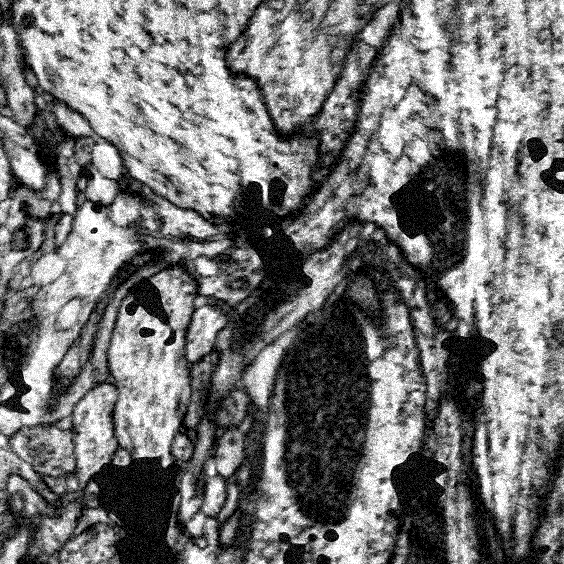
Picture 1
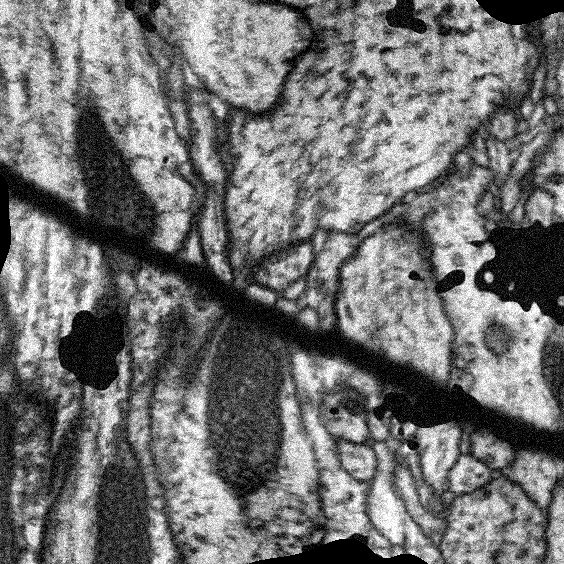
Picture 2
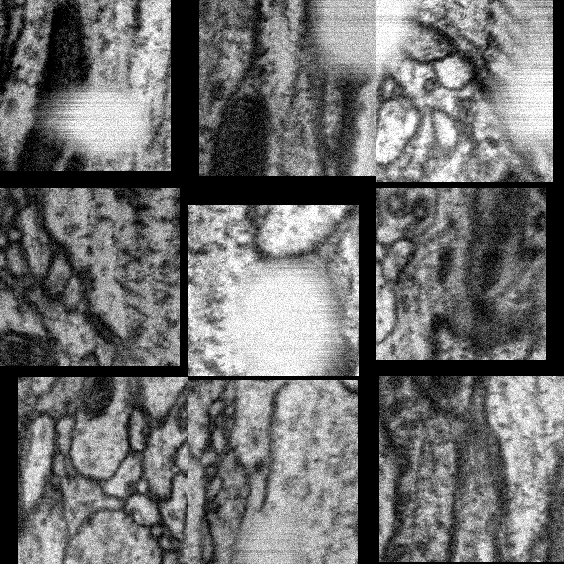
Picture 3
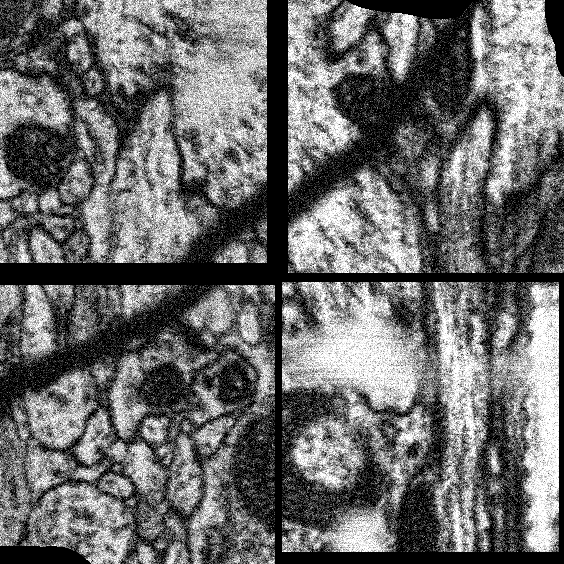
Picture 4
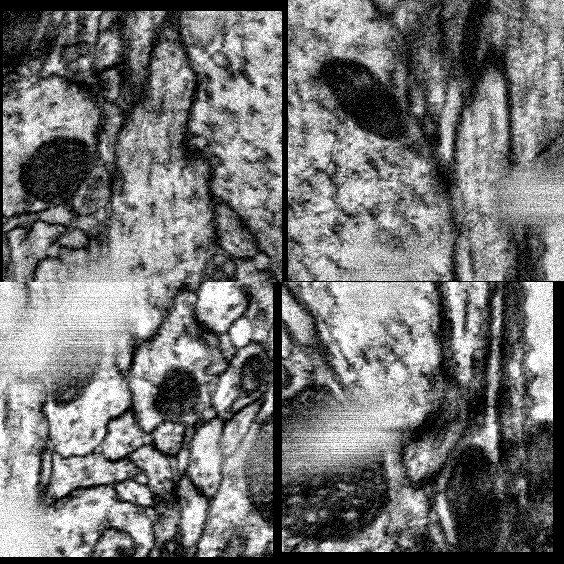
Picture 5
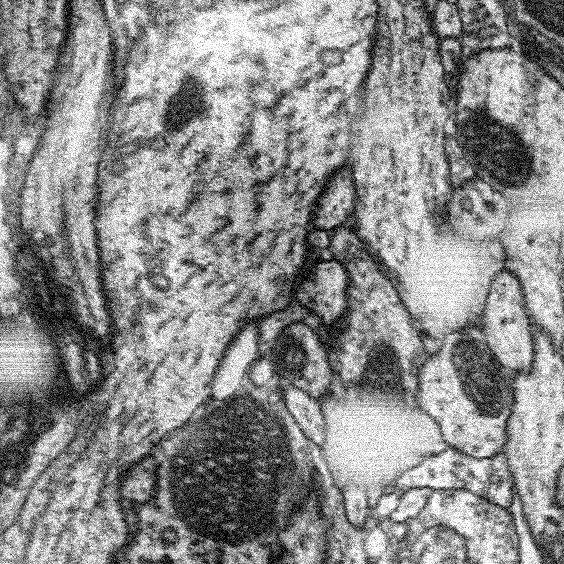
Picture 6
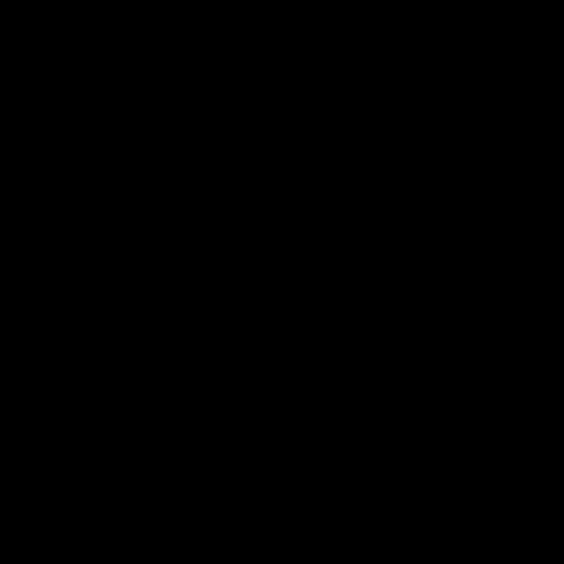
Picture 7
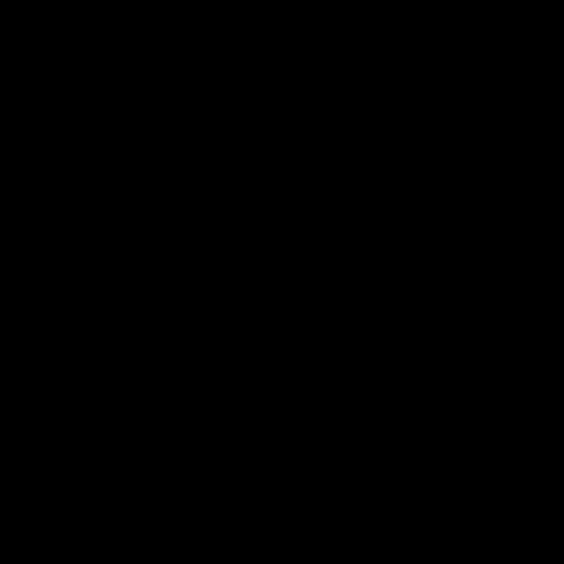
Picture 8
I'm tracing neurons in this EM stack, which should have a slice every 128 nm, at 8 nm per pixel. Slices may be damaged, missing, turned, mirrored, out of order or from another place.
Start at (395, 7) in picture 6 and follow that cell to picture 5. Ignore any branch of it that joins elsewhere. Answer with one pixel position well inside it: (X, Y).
(162, 233)

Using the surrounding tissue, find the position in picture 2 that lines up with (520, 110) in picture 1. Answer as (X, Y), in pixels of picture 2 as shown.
(34, 124)

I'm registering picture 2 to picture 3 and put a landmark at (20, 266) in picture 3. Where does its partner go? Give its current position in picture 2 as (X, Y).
(520, 105)

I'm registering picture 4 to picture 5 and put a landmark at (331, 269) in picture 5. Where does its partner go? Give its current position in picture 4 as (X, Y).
(309, 235)

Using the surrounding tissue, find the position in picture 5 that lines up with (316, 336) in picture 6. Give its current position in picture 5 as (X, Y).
(237, 339)

